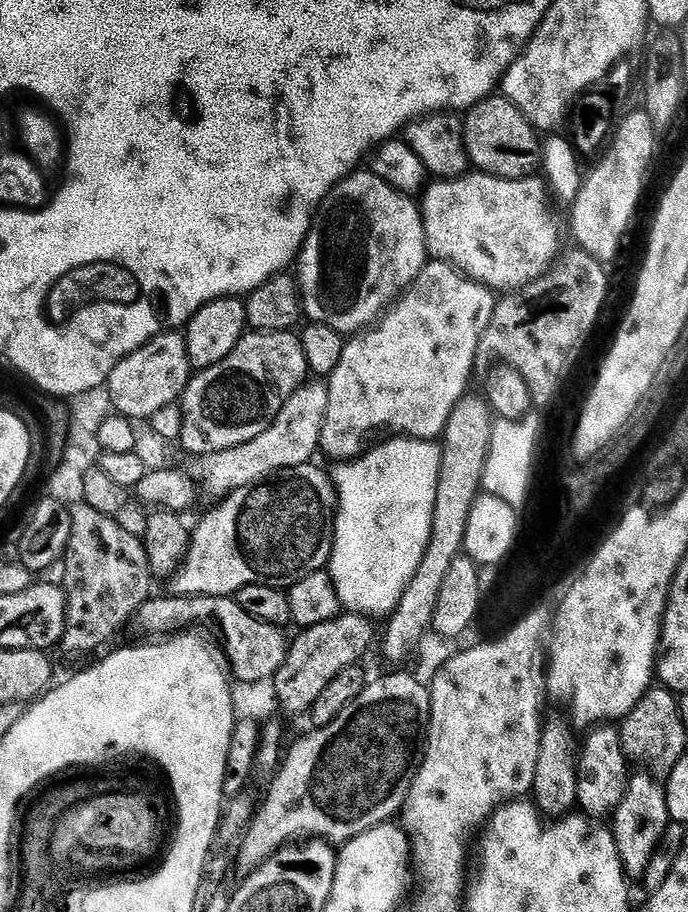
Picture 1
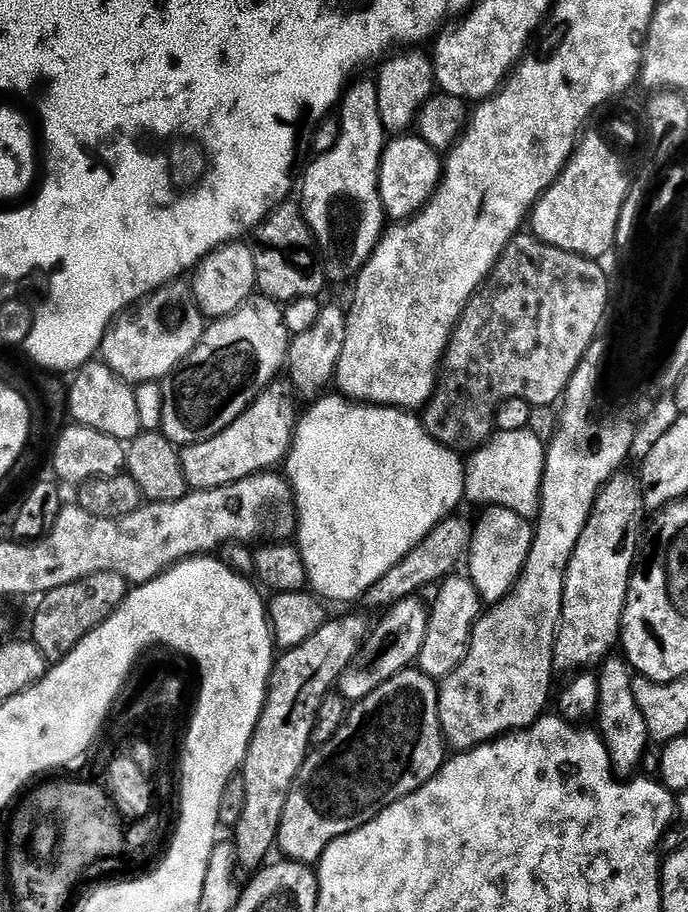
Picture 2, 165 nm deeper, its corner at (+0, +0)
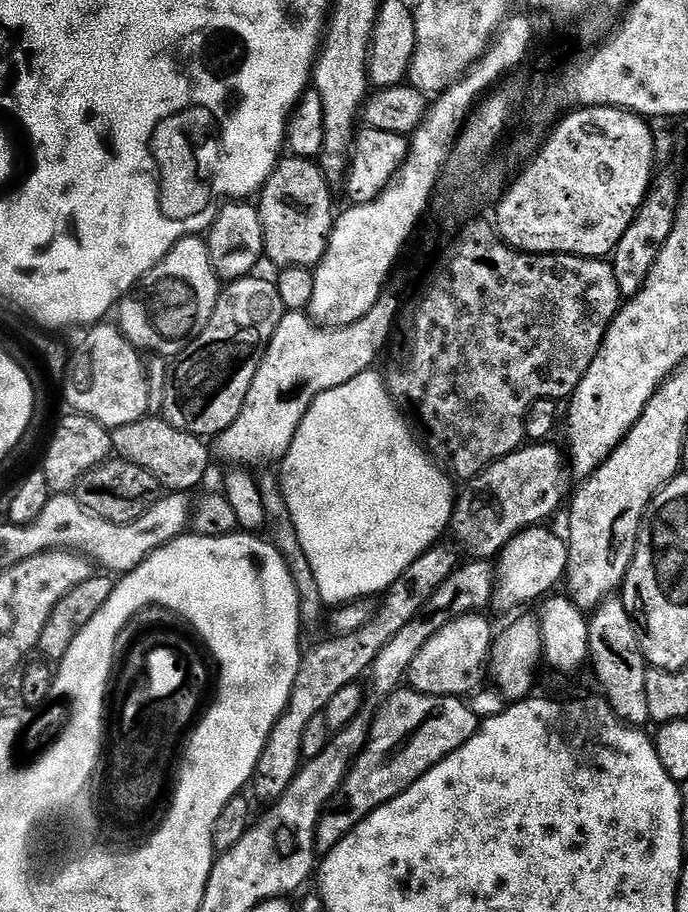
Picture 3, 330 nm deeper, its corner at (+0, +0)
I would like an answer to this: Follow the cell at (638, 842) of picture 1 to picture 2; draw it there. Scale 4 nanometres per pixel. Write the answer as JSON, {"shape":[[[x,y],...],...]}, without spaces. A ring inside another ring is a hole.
{"shape":[[[612,656],[601,665],[598,682],[598,713],[600,712],[600,725],[598,725],[604,744],[611,756],[612,768],[622,778],[631,777],[633,772],[646,756],[648,746],[652,743],[652,735],[642,714],[641,708],[634,698],[632,681],[634,679],[631,667],[621,657]]]}

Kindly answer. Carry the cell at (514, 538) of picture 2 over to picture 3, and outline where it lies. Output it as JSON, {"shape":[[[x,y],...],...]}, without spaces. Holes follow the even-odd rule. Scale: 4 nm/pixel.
{"shape":[[[545,525],[524,528],[507,544],[498,558],[496,593],[493,605],[500,610],[512,610],[522,604],[539,601],[559,581],[565,579],[569,564],[567,539],[547,529]]]}

